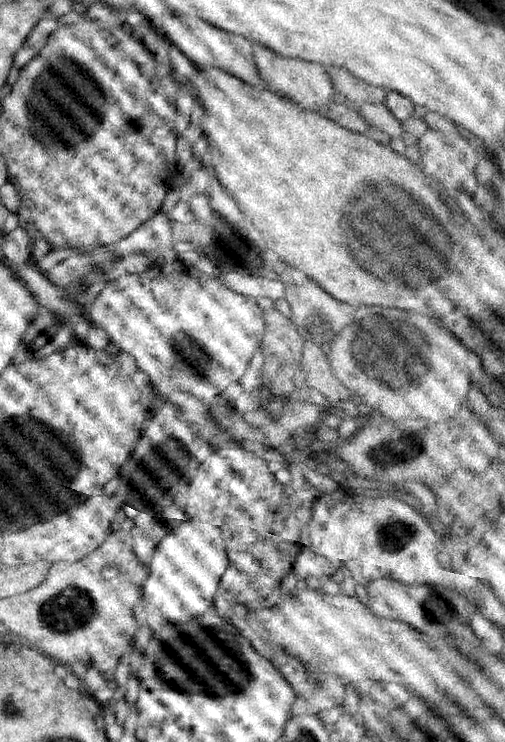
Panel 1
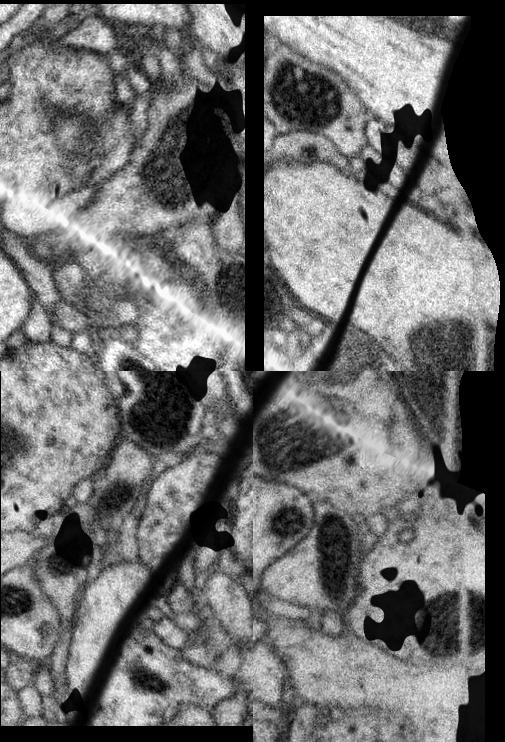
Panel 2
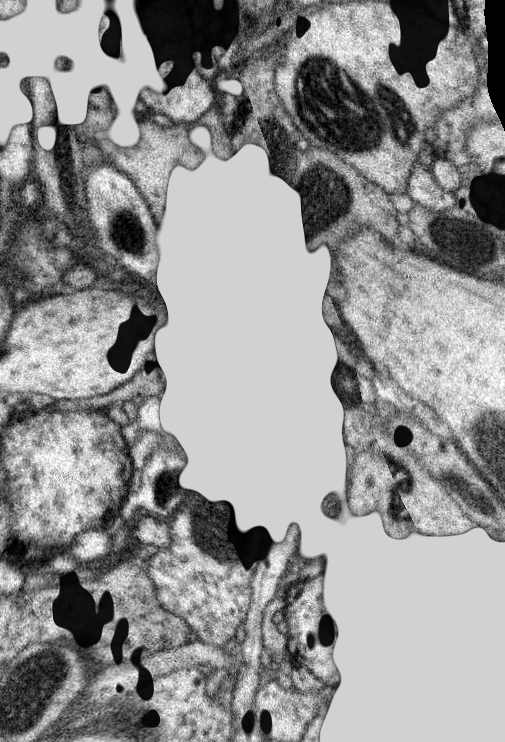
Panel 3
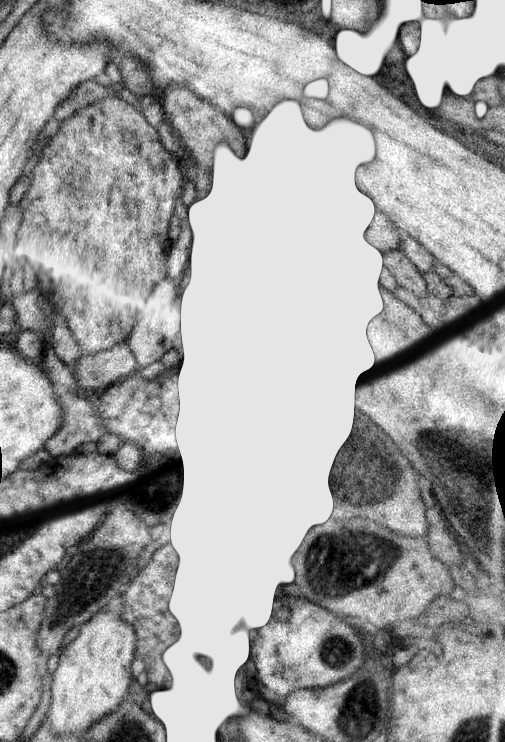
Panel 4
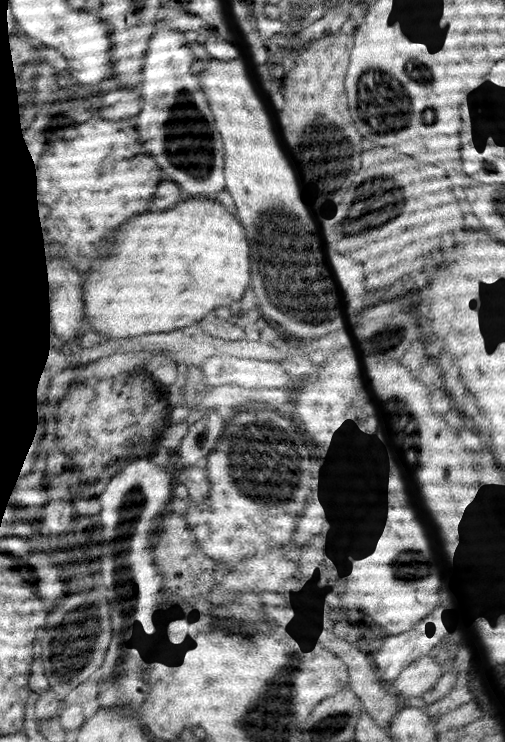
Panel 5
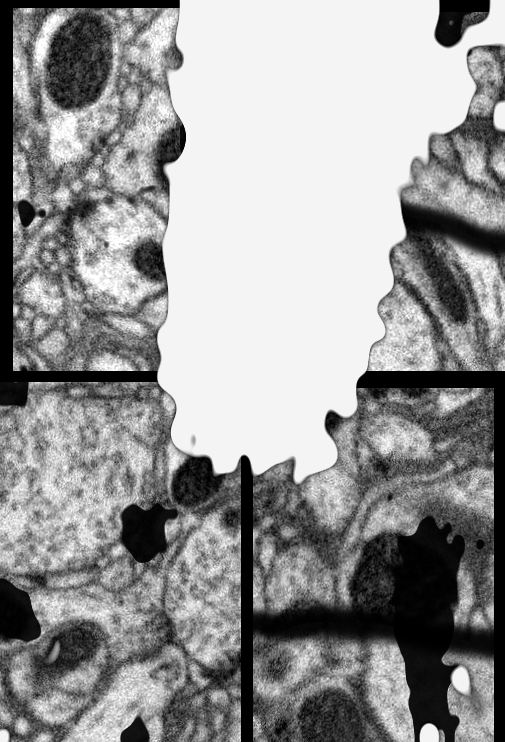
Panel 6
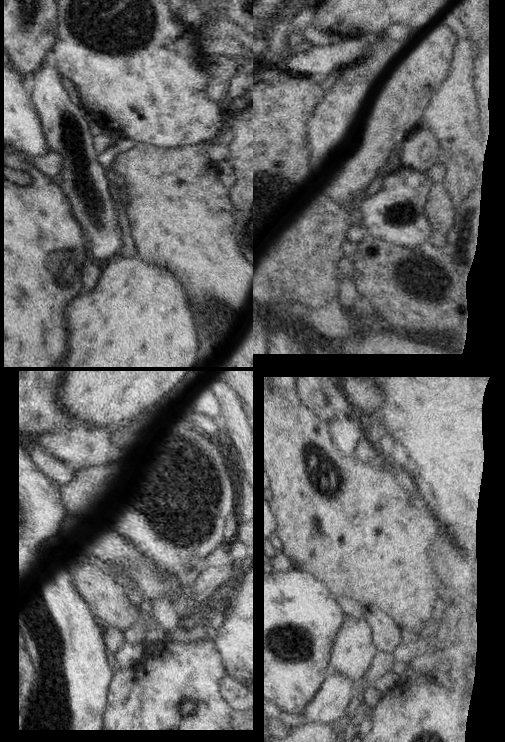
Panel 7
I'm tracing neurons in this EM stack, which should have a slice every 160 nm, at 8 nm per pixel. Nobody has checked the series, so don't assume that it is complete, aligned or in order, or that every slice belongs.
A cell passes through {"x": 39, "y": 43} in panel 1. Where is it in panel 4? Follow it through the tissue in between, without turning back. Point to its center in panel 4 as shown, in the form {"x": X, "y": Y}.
{"x": 90, "y": 92}

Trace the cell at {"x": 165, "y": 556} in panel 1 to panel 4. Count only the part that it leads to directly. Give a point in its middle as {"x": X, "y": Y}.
{"x": 93, "y": 675}

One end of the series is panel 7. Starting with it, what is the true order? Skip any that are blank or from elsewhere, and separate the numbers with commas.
7, 5, 3, 6, 2, 4, 1

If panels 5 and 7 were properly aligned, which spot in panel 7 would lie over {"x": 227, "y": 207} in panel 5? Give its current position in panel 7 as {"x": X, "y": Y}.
{"x": 136, "y": 271}

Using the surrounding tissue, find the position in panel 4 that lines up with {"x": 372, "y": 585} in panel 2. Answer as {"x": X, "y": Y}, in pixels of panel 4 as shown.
{"x": 402, "y": 707}

